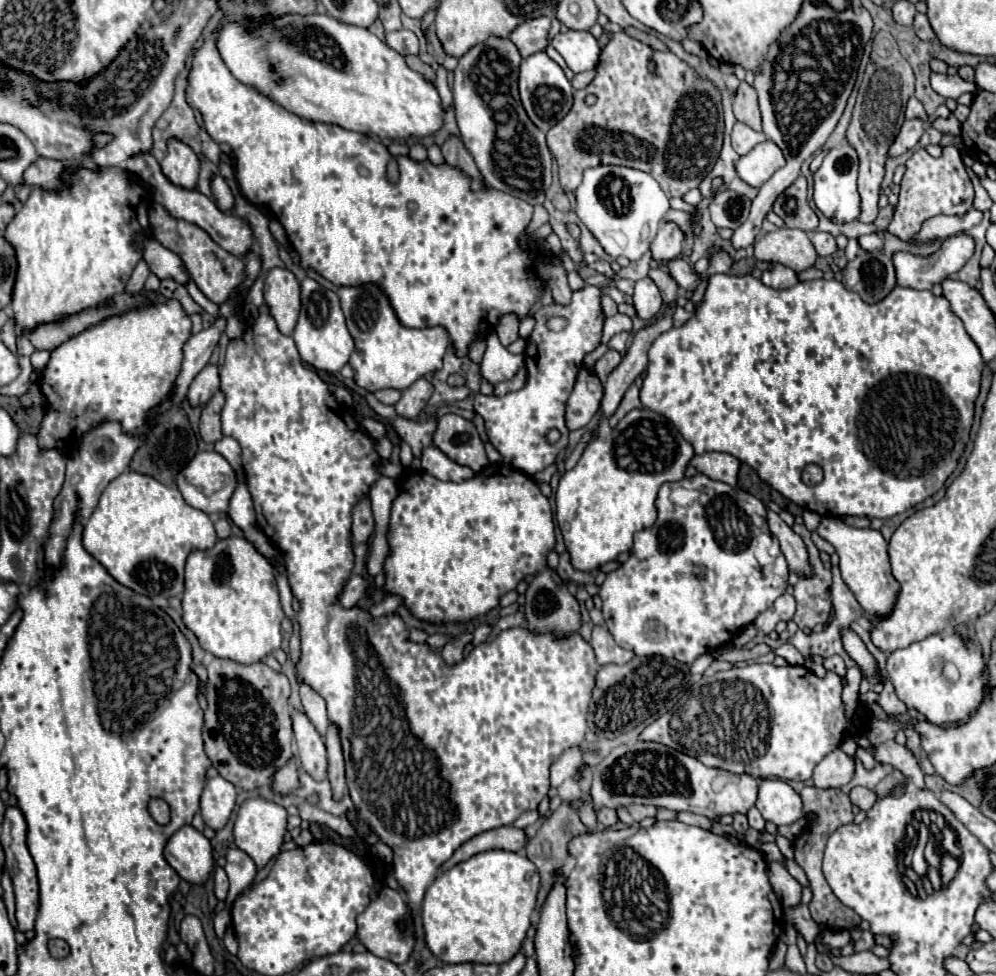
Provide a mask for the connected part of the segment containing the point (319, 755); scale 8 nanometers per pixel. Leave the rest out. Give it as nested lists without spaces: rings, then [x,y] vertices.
[[[293,711],[293,731],[295,731],[297,757],[303,769],[315,781],[327,779],[327,749],[323,737],[315,731],[305,713]]]

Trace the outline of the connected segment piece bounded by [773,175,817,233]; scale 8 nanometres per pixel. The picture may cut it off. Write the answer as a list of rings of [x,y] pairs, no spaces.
[[[803,175],[777,197],[773,211],[785,221],[785,227],[801,229],[805,233],[817,227],[817,215],[807,203],[807,181]]]

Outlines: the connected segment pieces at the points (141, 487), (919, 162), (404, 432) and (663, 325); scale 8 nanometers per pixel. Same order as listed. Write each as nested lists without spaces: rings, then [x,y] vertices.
[[[125,471],[113,479],[103,491],[99,505],[85,521],[83,547],[109,571],[121,585],[147,597],[177,597],[183,595],[185,559],[193,549],[209,549],[217,541],[213,521],[207,513],[189,507],[175,487],[165,487],[149,475]]]
[[[945,145],[943,155],[939,159],[933,159],[925,149],[919,149],[913,153],[913,157],[905,163],[905,175],[901,181],[899,191],[899,203],[895,207],[893,221],[889,223],[887,231],[901,241],[907,241],[911,245],[921,245],[915,235],[921,231],[921,225],[937,215],[963,215],[973,207],[973,185],[965,171],[965,165],[961,161],[959,149],[955,145]]]
[[[395,417],[391,421],[391,427],[395,429],[395,433],[399,435],[401,441],[405,441],[413,449],[415,457],[421,457],[423,449],[427,449],[431,445],[435,425],[437,425],[435,419],[431,419],[431,421],[409,421],[403,417]]]
[[[675,305],[667,307],[663,311],[663,317],[657,323],[643,327],[633,337],[633,343],[627,349],[627,353],[625,353],[623,361],[619,363],[619,367],[615,367],[615,371],[611,371],[611,375],[607,377],[607,381],[605,381],[605,397],[601,401],[601,421],[599,421],[599,425],[605,423],[615,413],[615,409],[619,407],[619,403],[621,403],[625,391],[629,389],[629,385],[647,369],[649,347],[659,335],[663,335],[665,331],[671,329],[673,311],[675,311]]]

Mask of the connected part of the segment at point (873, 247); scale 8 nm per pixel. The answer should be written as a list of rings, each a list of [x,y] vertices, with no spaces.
[[[869,233],[869,235],[859,237],[859,245],[861,245],[865,251],[877,251],[877,249],[883,247],[883,241],[877,237],[877,233]]]

